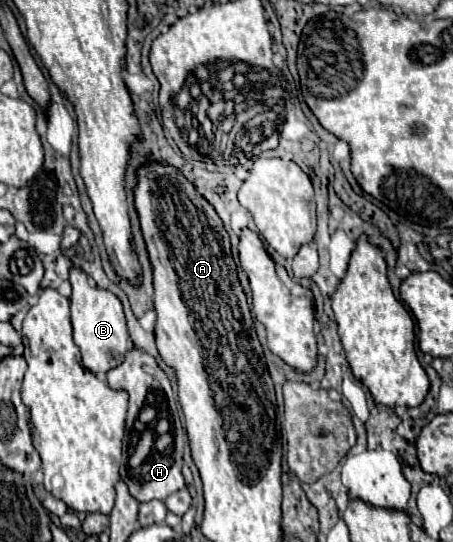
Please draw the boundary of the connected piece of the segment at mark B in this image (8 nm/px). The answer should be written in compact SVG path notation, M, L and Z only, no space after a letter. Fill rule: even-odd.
M80 267L70 269L70 283L72 283L70 305L72 305L74 343L80 347L82 365L98 375L106 375L106 371L120 365L120 361L128 351L128 329L122 303L112 291L90 285L90 277Z

